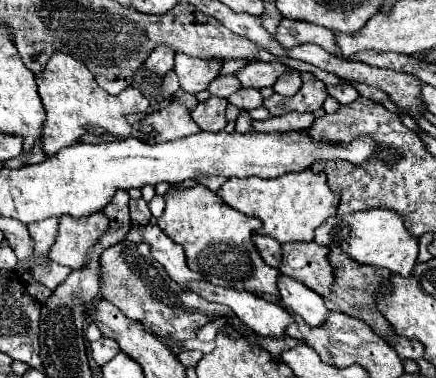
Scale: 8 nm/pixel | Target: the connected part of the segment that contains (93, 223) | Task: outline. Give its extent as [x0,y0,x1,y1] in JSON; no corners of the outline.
[48,212,108,270]

